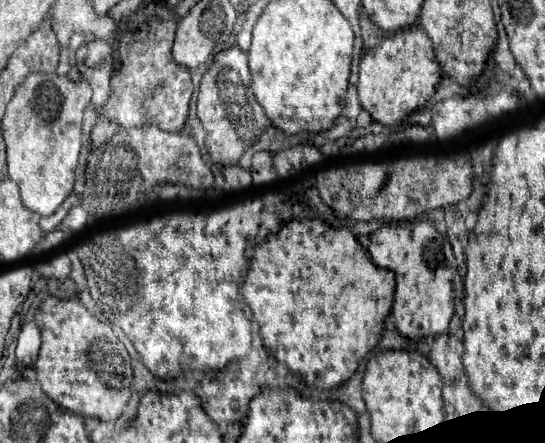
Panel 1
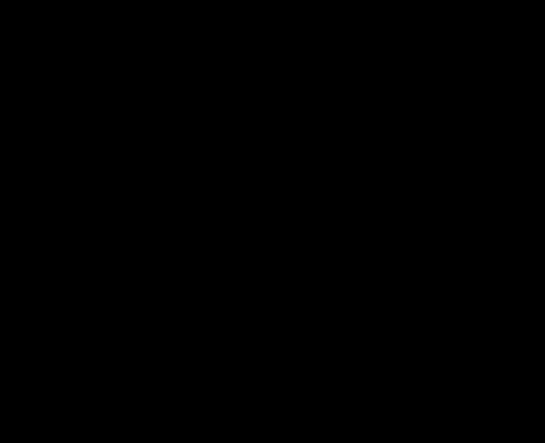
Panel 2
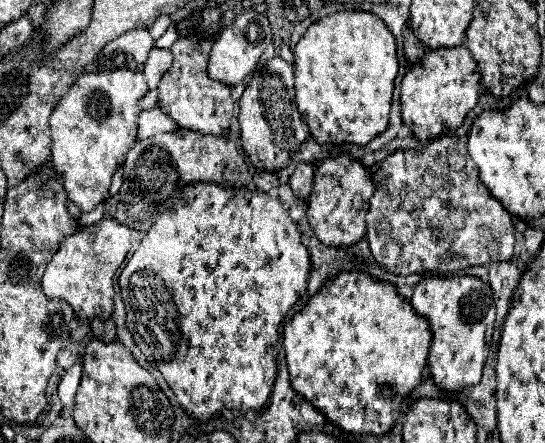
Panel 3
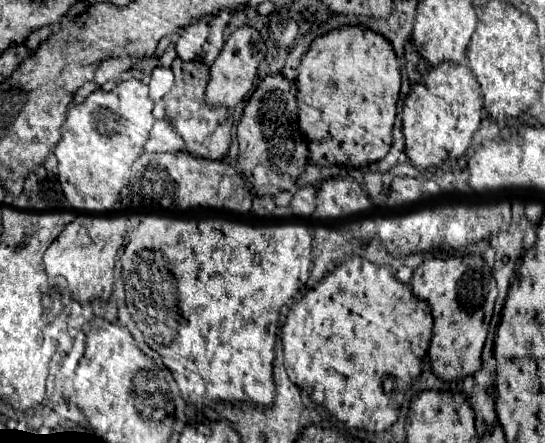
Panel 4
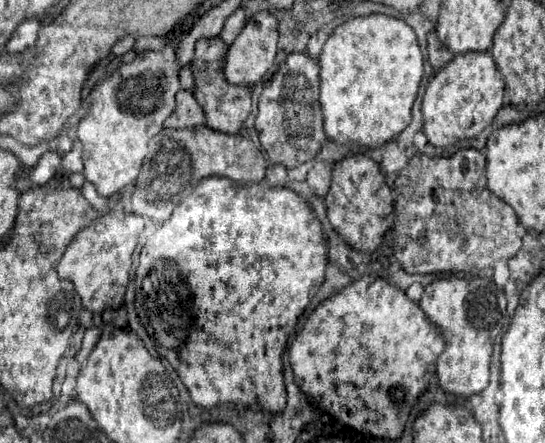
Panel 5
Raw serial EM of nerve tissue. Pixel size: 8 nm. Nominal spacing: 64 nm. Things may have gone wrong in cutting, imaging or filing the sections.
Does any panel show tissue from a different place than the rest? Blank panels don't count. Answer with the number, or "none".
none

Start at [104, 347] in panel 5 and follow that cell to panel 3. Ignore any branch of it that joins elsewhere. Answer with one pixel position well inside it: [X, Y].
[126, 414]

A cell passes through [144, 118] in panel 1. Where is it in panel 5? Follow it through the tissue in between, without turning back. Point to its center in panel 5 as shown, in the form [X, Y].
[226, 106]

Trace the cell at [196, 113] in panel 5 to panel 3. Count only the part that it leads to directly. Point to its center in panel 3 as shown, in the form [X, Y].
[150, 123]

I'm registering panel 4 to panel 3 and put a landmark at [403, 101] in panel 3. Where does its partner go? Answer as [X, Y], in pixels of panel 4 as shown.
[403, 121]

